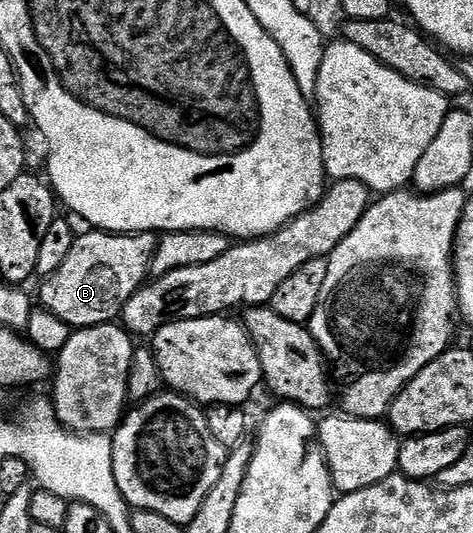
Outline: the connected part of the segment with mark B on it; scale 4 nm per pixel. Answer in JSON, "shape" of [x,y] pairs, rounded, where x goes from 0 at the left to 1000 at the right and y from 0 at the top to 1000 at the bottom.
{"shape":[[[184,432],[184,437],[161,441],[154,454],[154,469],[146,469],[146,478],[137,482],[137,492],[129,499],[129,507],[121,507],[110,518],[97,520],[89,527],[91,533],[82,540],[82,563],[80,568],[95,582],[104,582],[112,589],[121,589],[121,597],[129,597],[129,604],[137,604],[152,619],[169,615],[201,614],[207,608],[233,608],[249,602],[260,589],[260,576],[264,567],[273,567],[273,559],[281,559],[281,552],[292,540],[302,538],[313,531],[315,512],[319,507],[319,486],[328,475],[328,460],[332,456],[330,445],[319,439],[245,439],[241,435],[222,435],[216,432]]]}

